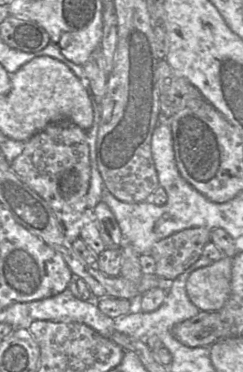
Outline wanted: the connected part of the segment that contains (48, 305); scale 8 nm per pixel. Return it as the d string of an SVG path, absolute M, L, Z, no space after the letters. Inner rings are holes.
M67 287L61 293L28 303L32 320L63 323L82 323L109 338L114 331L113 318L104 315L95 303L77 299Z

